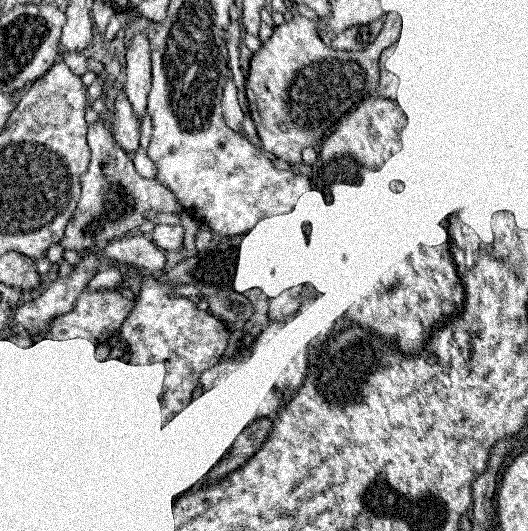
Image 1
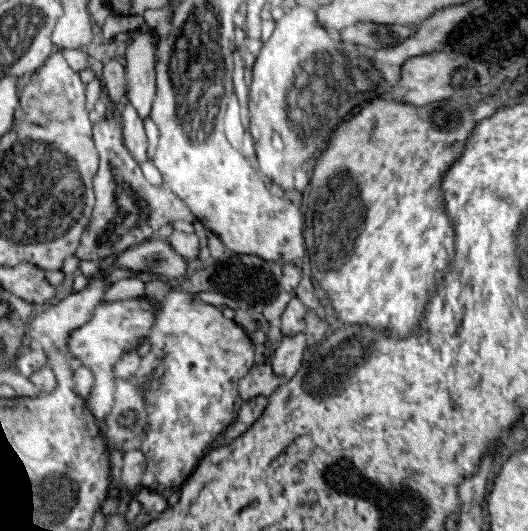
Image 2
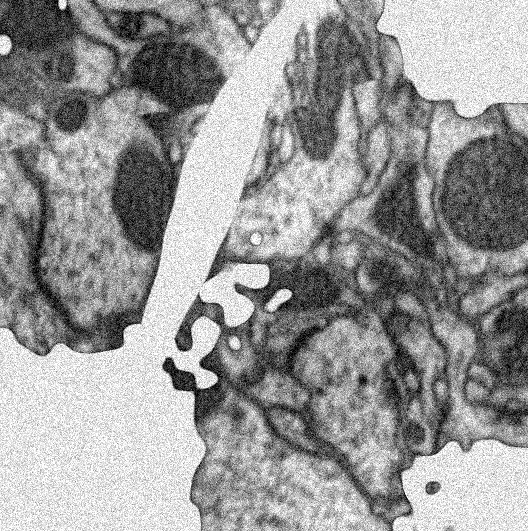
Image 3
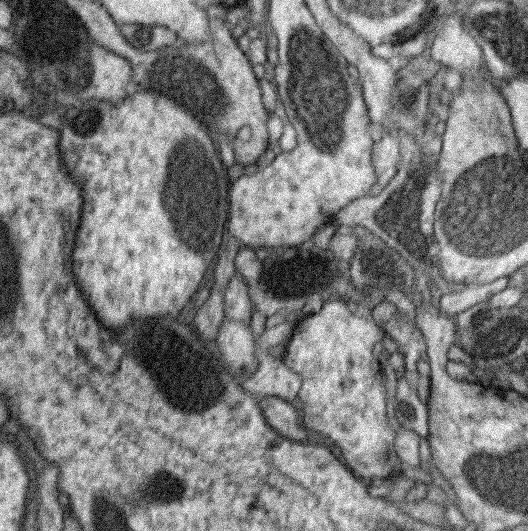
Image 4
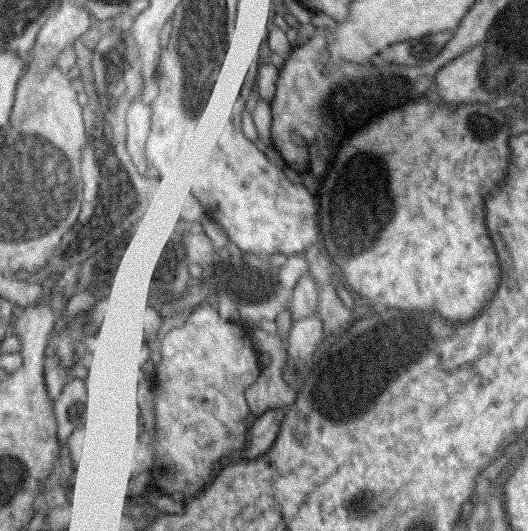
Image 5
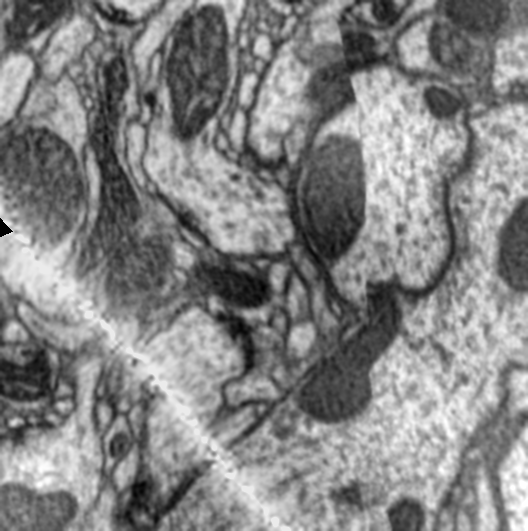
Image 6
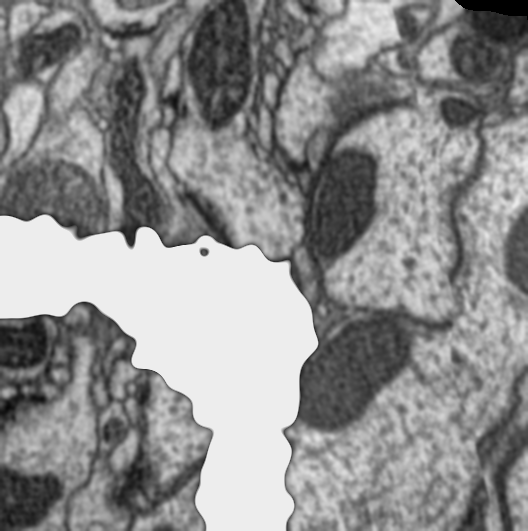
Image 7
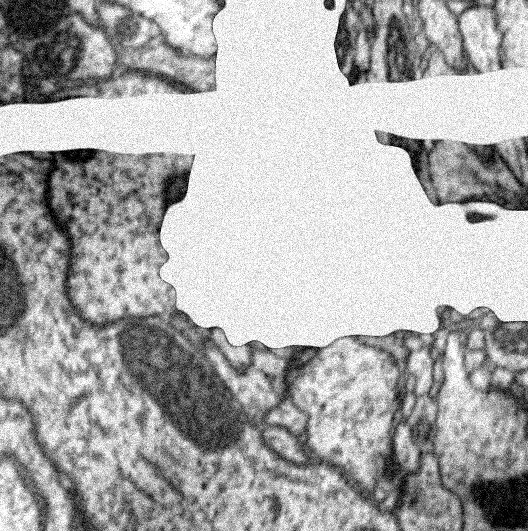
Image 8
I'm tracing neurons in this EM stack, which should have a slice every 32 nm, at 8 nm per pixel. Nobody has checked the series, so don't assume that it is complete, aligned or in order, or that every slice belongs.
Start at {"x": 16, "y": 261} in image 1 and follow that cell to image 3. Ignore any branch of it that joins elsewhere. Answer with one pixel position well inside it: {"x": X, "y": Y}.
{"x": 490, "y": 290}

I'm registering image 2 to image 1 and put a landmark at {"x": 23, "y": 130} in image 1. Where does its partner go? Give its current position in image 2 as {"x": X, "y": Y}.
{"x": 29, "y": 127}

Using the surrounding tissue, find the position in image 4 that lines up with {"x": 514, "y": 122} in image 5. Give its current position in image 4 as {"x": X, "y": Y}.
{"x": 54, "y": 117}

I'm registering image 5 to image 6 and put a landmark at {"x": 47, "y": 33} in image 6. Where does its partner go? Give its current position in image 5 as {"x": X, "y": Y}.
{"x": 34, "y": 29}

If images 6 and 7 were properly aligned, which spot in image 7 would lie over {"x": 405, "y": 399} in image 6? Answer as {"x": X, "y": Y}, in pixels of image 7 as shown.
{"x": 416, "y": 435}

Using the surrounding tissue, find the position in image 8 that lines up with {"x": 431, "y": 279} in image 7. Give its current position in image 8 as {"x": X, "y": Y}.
{"x": 101, "y": 284}

